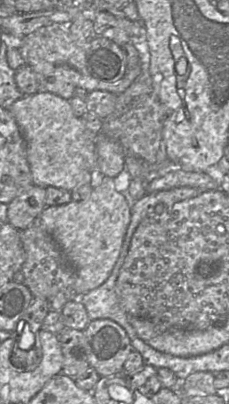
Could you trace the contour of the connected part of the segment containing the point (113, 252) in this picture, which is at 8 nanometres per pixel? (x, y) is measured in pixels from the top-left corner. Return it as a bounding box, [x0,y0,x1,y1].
[32,176,131,301]

